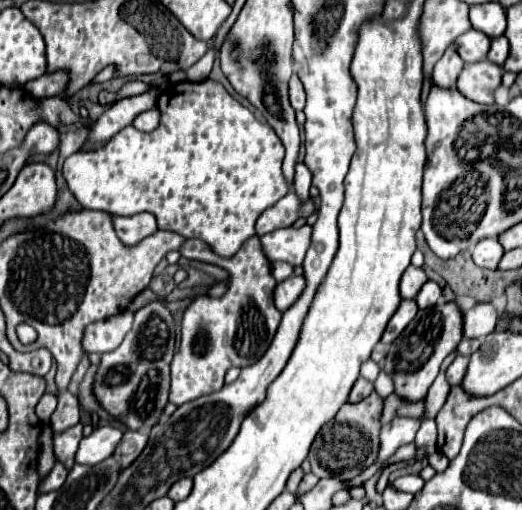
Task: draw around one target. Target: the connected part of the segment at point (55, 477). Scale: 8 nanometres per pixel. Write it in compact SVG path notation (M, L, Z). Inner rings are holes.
M55 462L55 468L51 470L51 474L39 484L39 492L51 492L51 490L61 488L61 484L65 482L65 478L67 478L67 470L63 468L63 464Z

